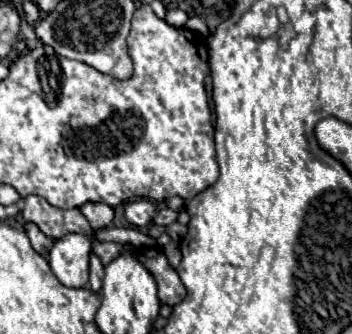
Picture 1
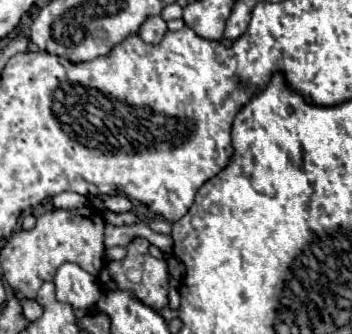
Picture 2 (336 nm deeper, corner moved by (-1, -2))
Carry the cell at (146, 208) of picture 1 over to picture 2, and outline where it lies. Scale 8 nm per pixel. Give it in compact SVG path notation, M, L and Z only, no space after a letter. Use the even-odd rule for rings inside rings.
M107 195L103 197L103 203L109 211L115 211L115 213L131 211L131 201L125 195Z

